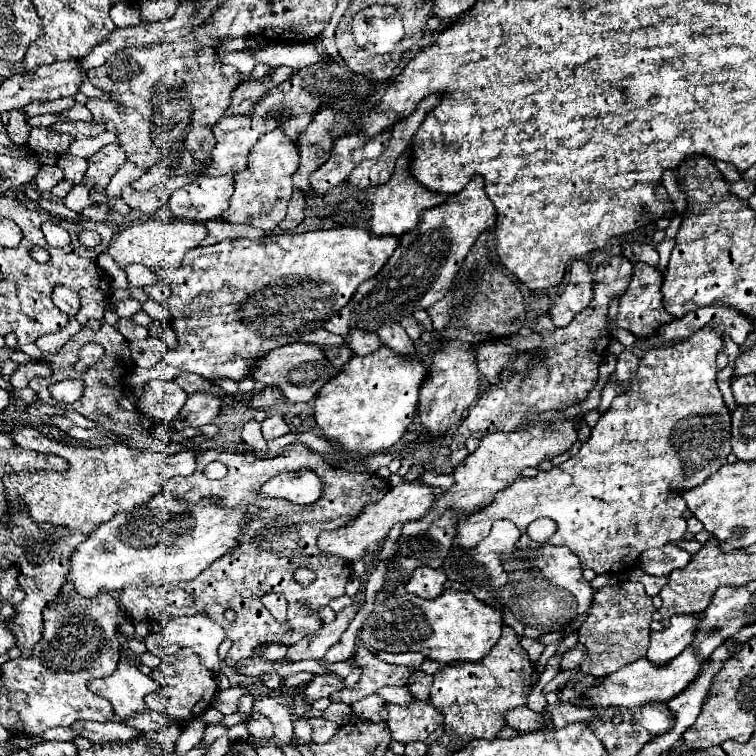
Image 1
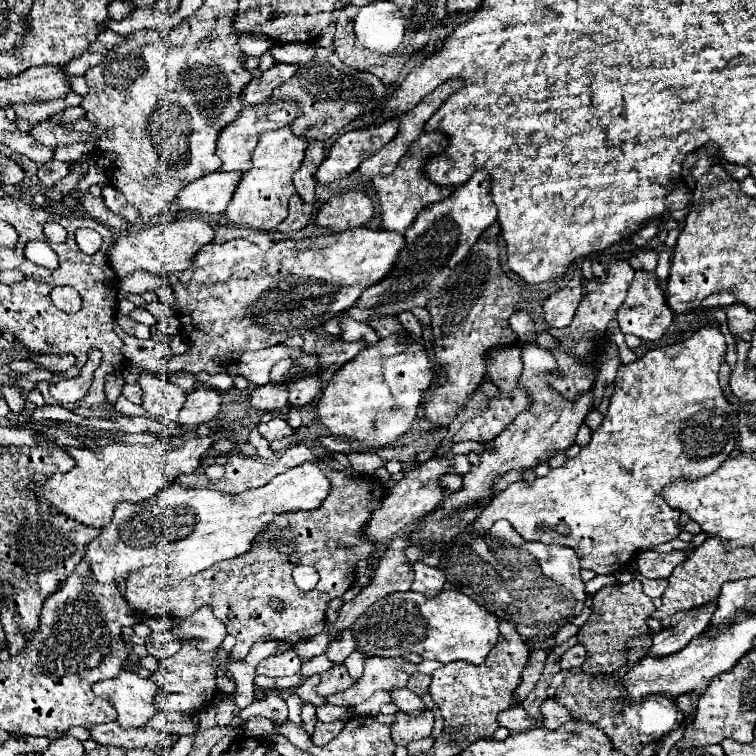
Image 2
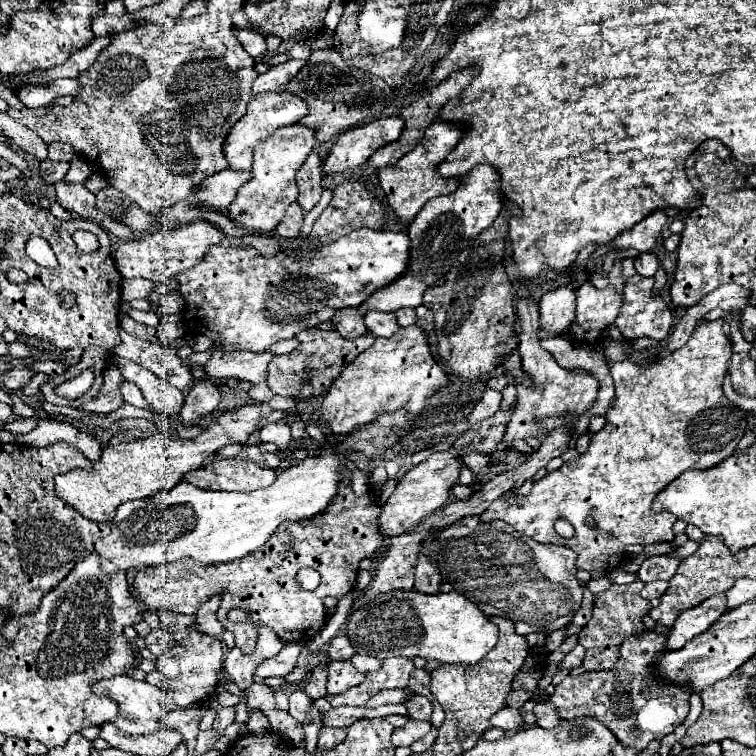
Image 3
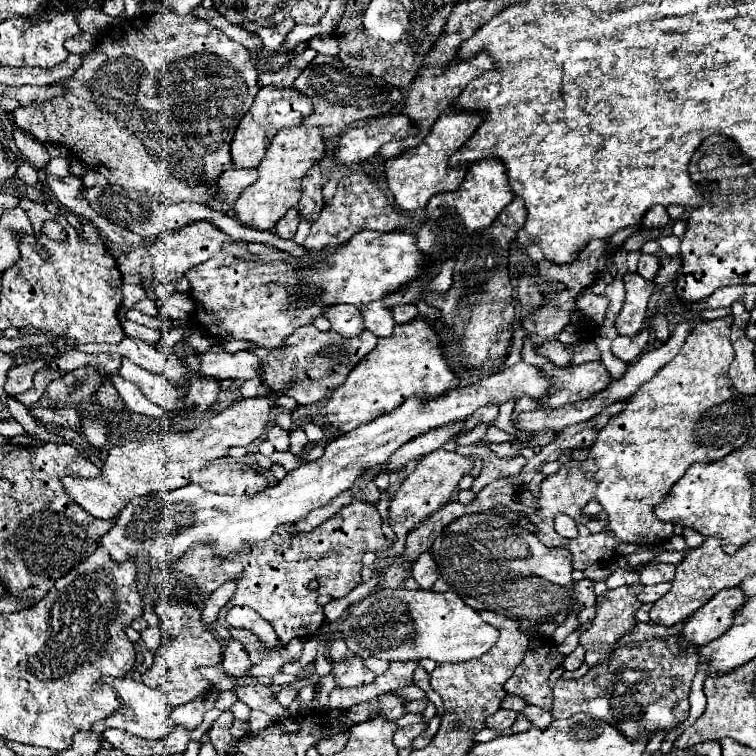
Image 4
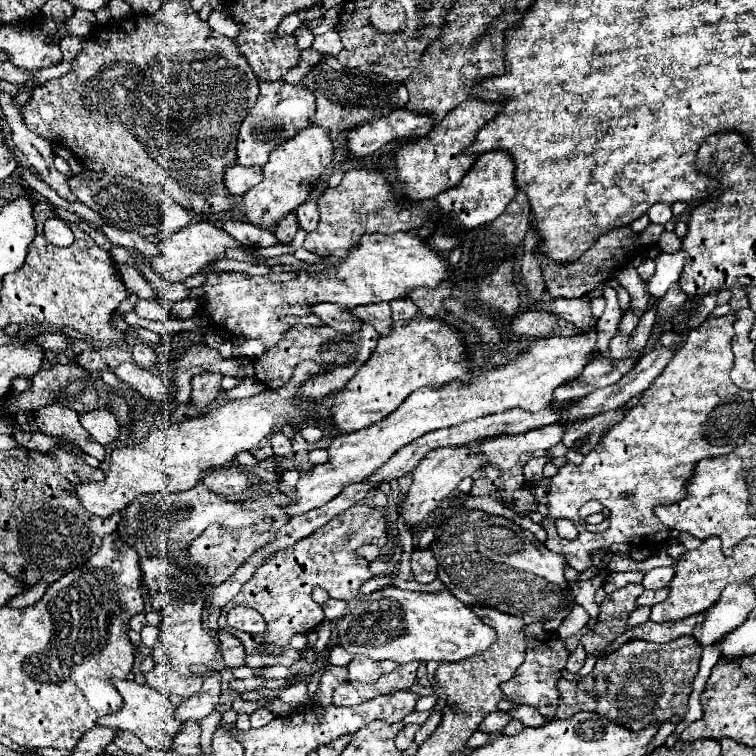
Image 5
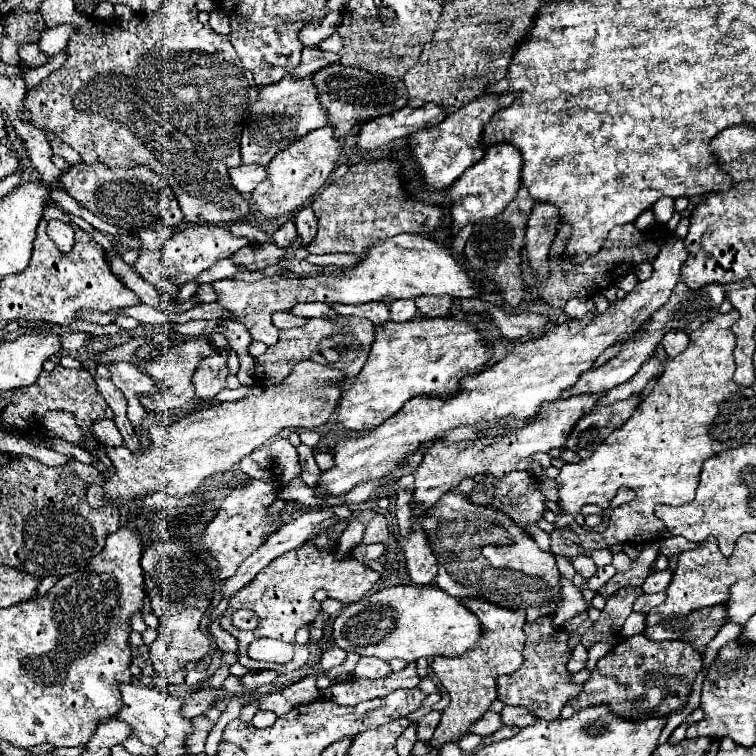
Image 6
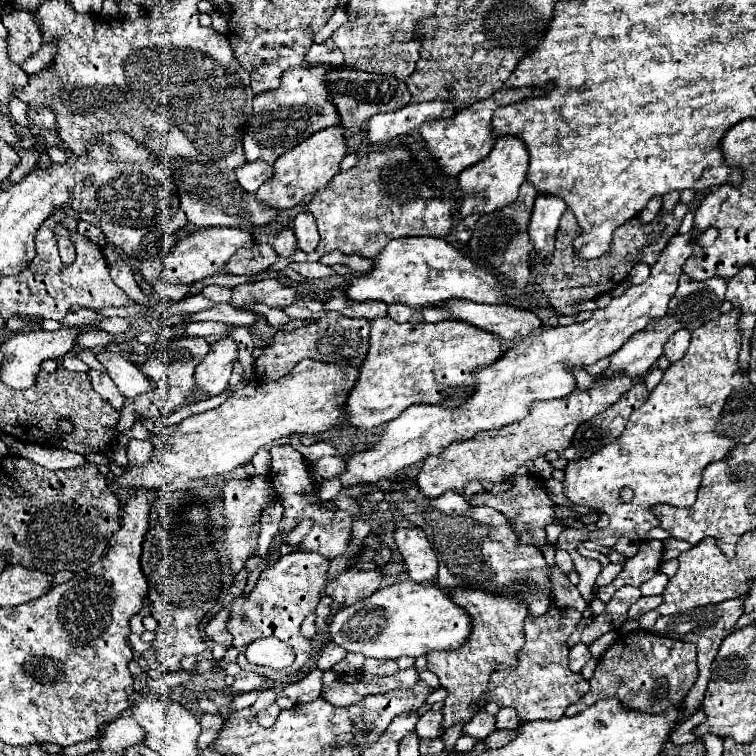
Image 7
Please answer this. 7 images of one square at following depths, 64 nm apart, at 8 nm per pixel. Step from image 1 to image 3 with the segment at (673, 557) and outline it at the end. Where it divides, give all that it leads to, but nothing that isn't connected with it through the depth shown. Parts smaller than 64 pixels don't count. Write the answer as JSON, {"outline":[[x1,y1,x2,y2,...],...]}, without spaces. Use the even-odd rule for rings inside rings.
{"outline":[[650,556,642,562,638,570,638,578,642,582,654,582,654,580,670,580,676,574,680,560,670,556]]}

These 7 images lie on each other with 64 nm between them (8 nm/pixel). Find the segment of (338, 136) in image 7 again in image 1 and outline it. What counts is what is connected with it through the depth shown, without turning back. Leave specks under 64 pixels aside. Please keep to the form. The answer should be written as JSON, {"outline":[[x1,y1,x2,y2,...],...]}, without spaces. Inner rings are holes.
{"outline":[[276,128,276,130,260,136,260,140,252,148,248,160,250,160,248,168,236,174,230,208,222,214,222,220,232,222,232,224,248,224,248,226,272,232,286,216,288,200,294,192,292,174,298,168,300,152,298,152,296,142,288,140,288,136,284,136,284,130]]}

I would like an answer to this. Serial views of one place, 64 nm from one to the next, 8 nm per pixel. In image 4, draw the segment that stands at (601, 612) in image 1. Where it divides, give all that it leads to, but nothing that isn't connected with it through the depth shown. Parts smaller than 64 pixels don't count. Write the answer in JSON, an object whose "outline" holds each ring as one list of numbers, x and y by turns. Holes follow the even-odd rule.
{"outline":[[640,582,638,584,630,584,630,586,620,586,616,590,608,590,604,596,598,598,596,618,594,618,592,626,580,634,580,644,586,650,586,664,588,666,596,666,596,664,608,660,610,654,614,652,612,646,616,644,616,640,636,626,634,612,642,606,642,602,638,600,638,594,642,592,642,588,644,586]]}

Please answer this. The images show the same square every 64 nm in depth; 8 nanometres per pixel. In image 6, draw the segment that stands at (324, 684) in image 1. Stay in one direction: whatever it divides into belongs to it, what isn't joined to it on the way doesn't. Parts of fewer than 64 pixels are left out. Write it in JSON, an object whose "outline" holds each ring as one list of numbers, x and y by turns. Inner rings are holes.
{"outline":[[362,656,354,674,356,676,362,676,362,678,382,678,382,676,388,676,392,672,392,666,380,658,368,658,368,656]]}

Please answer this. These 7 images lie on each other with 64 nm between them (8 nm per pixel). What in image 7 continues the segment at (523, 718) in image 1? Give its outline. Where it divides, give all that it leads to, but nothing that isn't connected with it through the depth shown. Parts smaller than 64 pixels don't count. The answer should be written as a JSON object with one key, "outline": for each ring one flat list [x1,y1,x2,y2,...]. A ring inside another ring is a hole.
{"outline":[[480,710,476,716,472,716,472,720,468,720,468,724,464,724,462,734,464,736,472,736,476,740,484,740,494,732,494,716,490,716,486,710]]}

